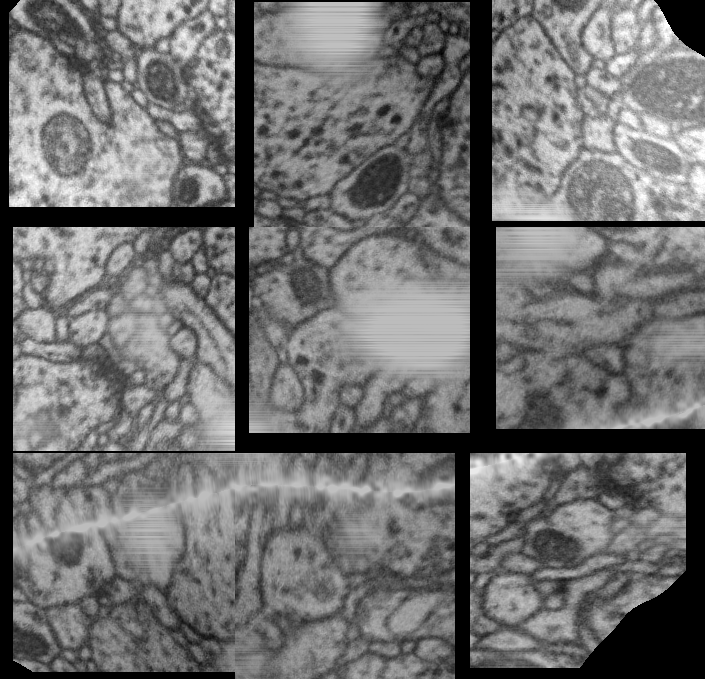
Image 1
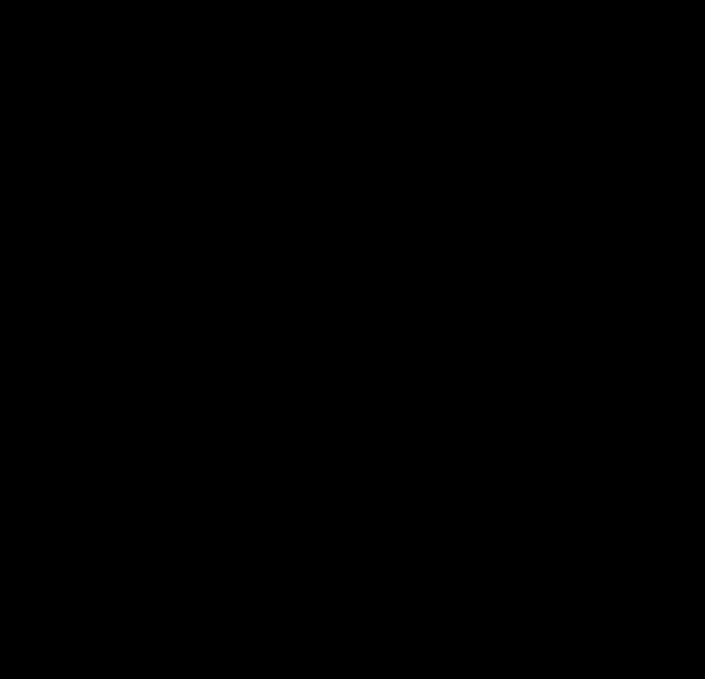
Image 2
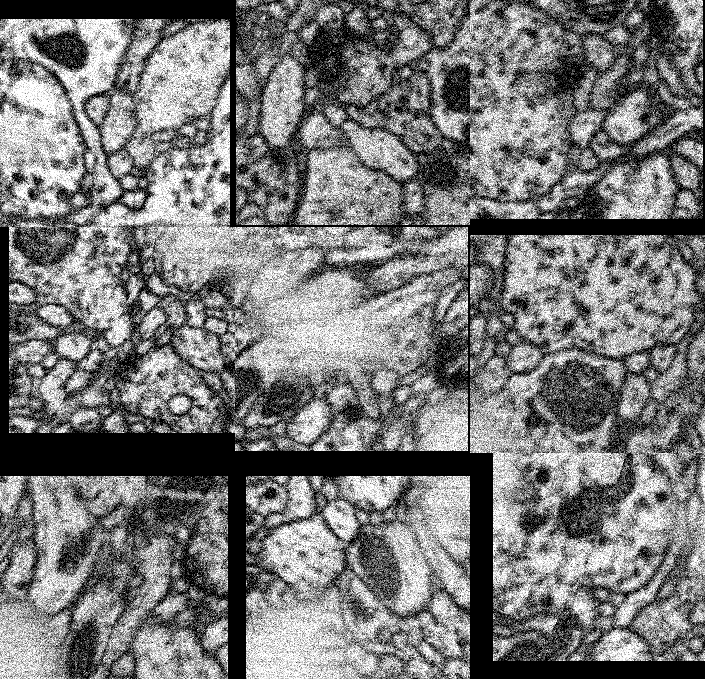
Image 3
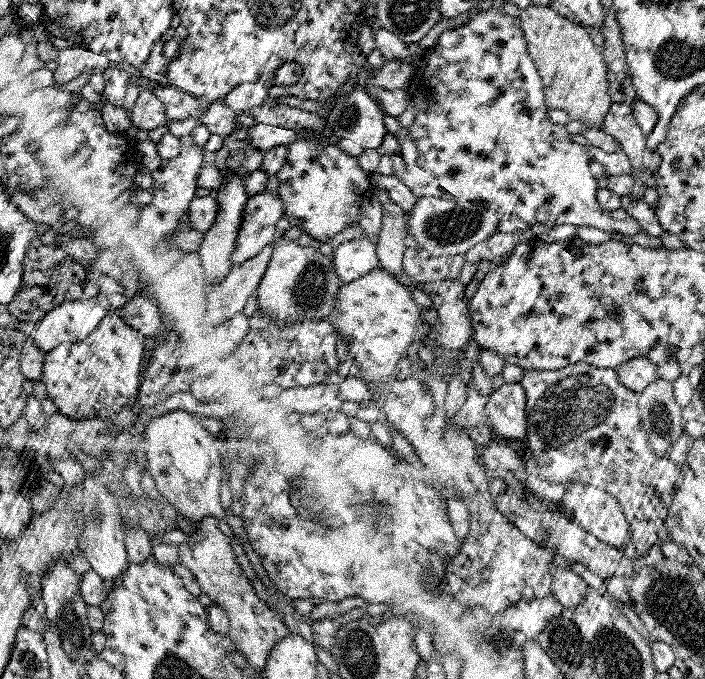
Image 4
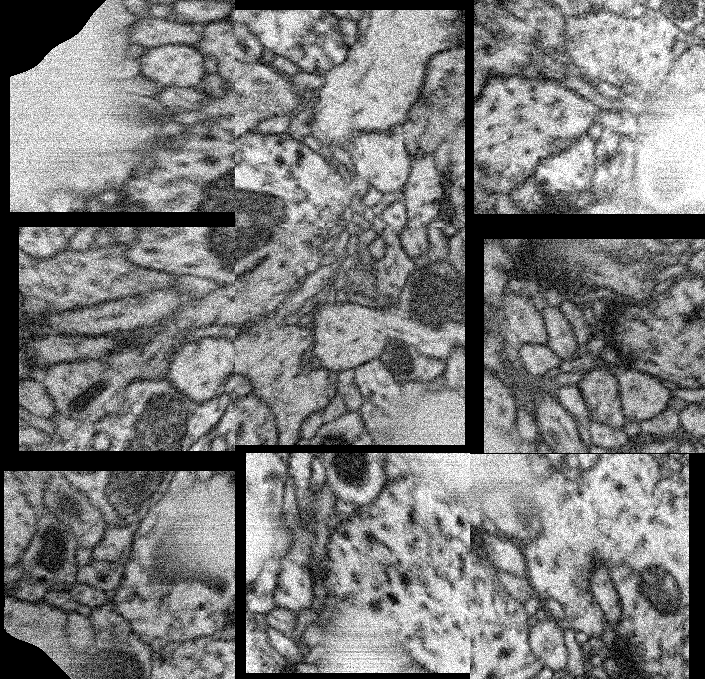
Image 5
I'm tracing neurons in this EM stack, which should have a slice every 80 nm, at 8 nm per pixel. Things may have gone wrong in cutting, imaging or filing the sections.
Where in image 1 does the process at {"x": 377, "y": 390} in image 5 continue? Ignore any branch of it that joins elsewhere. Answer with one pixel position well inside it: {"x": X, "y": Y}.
{"x": 325, "y": 244}

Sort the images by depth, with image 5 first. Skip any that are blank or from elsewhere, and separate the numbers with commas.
5, 1, 4, 3

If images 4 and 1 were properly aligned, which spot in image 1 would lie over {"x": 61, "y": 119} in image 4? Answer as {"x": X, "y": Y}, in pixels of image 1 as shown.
{"x": 21, "y": 391}

